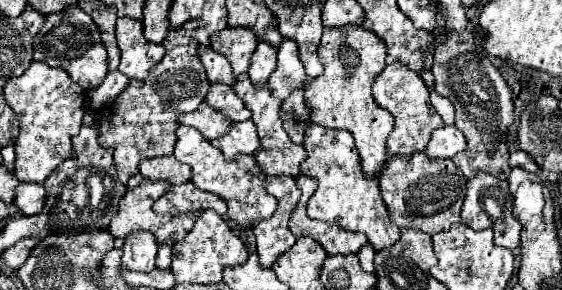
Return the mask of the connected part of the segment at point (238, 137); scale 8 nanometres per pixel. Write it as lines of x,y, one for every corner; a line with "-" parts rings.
246,120
246,122
232,124
232,130
222,138
212,140
212,144
224,154
226,160
236,160
242,154
252,156
254,152
258,152
260,138
258,138
254,122

